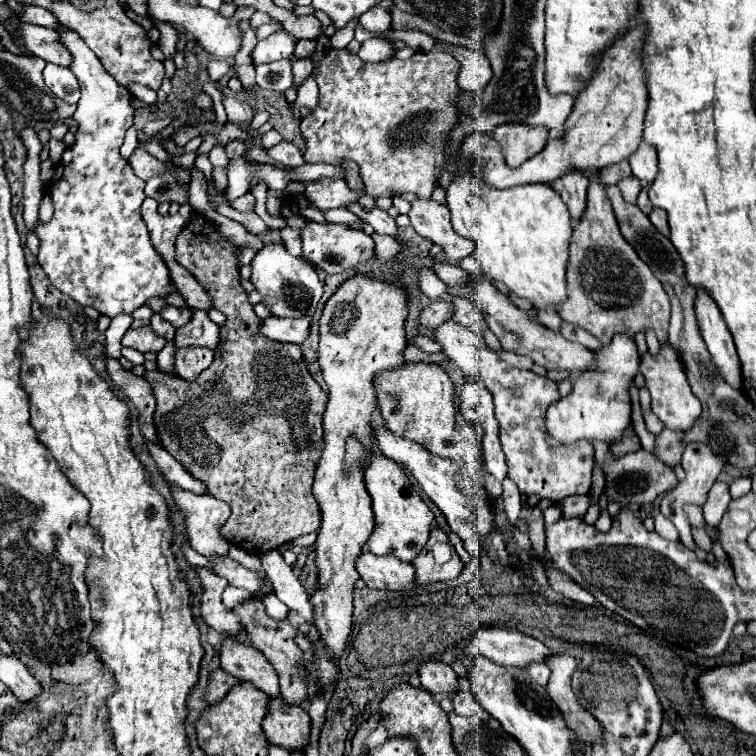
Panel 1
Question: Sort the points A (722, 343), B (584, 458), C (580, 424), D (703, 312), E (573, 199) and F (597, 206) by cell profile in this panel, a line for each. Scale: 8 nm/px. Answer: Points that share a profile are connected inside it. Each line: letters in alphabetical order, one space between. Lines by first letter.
A D
B
C
E
F

